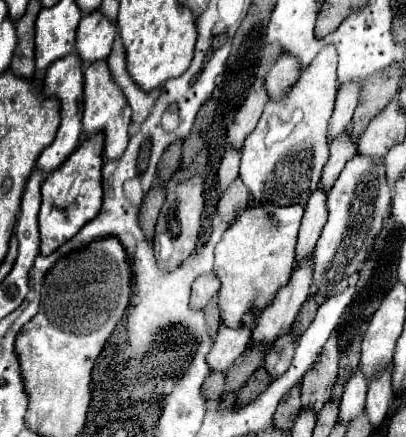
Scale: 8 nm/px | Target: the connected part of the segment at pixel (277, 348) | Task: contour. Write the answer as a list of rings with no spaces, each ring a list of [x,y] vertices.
[[[284,334],[266,352],[264,368],[270,378],[278,378],[278,376],[282,376],[282,372],[286,372],[286,368],[292,362],[292,356],[294,356],[294,346],[296,346],[296,340],[290,334]]]

